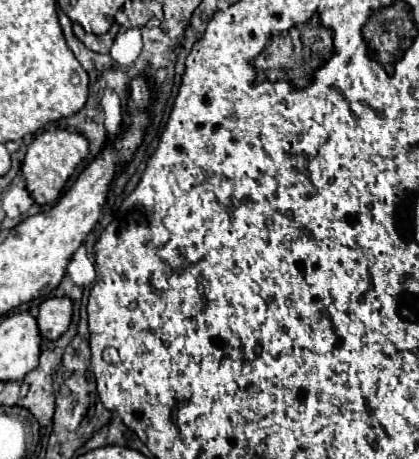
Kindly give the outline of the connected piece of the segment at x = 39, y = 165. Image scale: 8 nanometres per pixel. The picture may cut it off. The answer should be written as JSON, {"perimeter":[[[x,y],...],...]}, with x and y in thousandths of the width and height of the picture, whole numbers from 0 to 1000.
{"perimeter":[[[112,283],[103,292],[93,292],[60,331],[60,349],[50,362],[55,388],[60,388],[60,410],[74,423],[74,431],[84,436],[84,444],[103,449],[103,444],[122,444],[131,440],[160,392],[169,388],[169,379],[179,375],[179,366],[212,340],[212,314],[198,296],[165,288],[165,283]]]}

